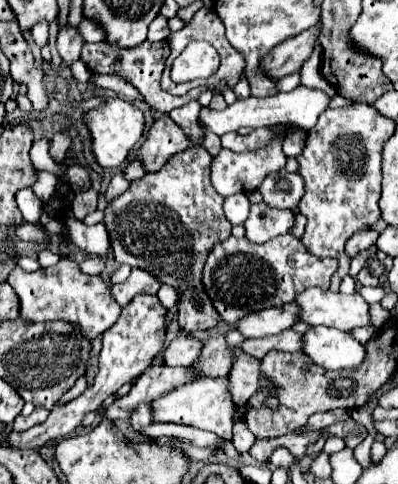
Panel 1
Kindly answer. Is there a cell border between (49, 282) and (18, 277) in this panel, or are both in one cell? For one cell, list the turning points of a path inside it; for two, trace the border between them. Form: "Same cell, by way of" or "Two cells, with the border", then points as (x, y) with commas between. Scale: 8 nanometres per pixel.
Same cell, by way of (33, 281)

